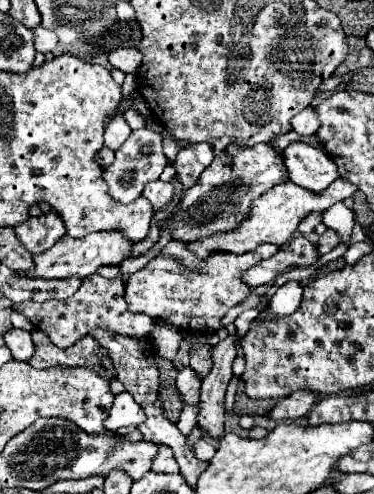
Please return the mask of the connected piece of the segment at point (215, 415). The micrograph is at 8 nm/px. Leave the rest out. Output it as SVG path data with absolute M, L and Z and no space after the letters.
M234 337L220 341L212 349L212 371L202 379L200 393L200 413L198 425L204 425L204 431L212 437L224 435L224 393L228 381L234 377L232 361L236 357Z

